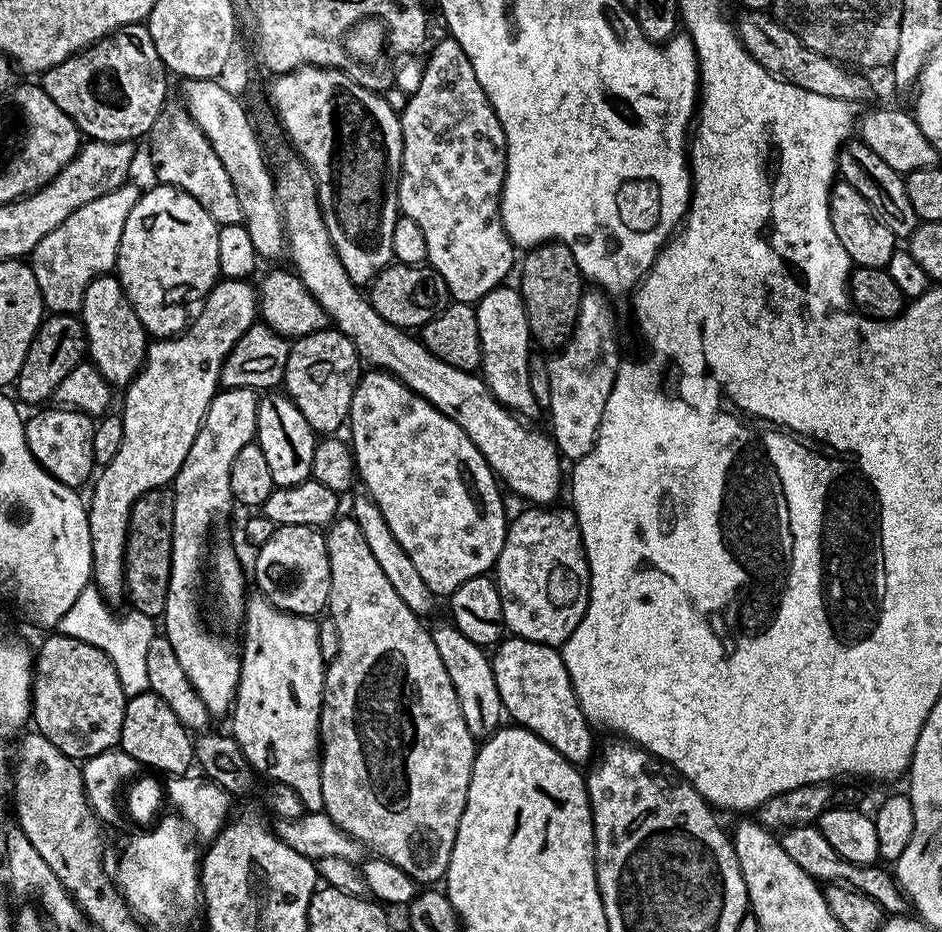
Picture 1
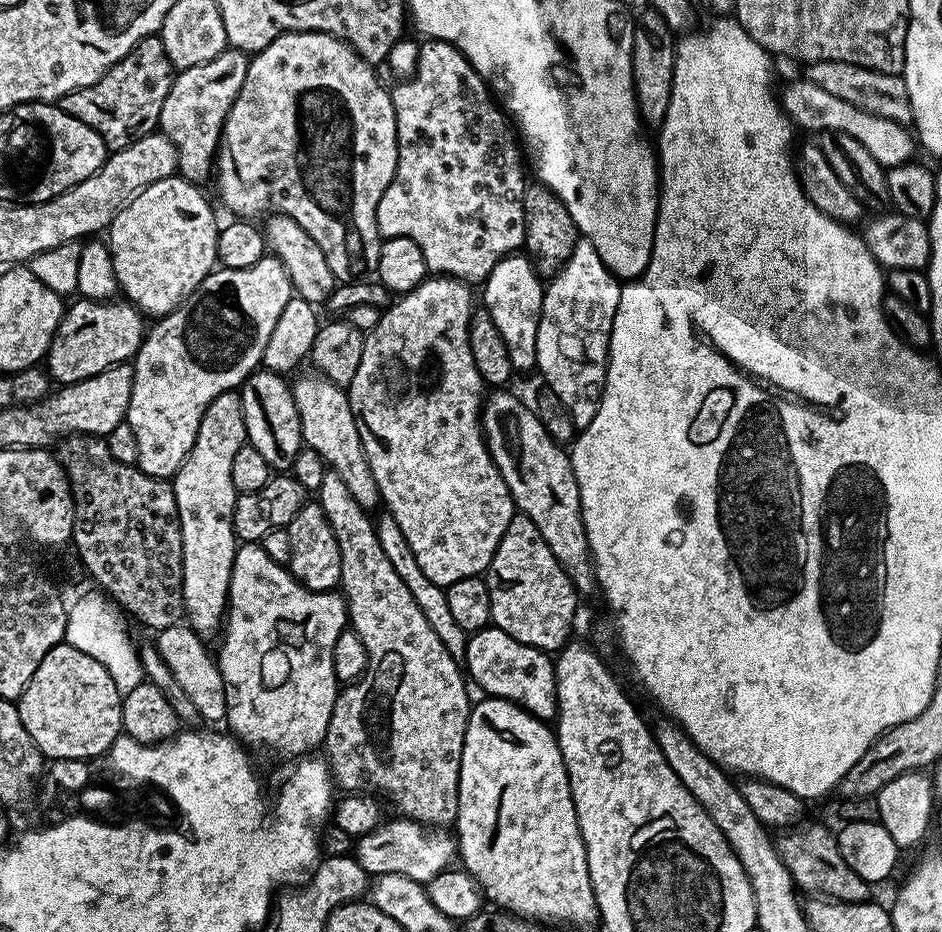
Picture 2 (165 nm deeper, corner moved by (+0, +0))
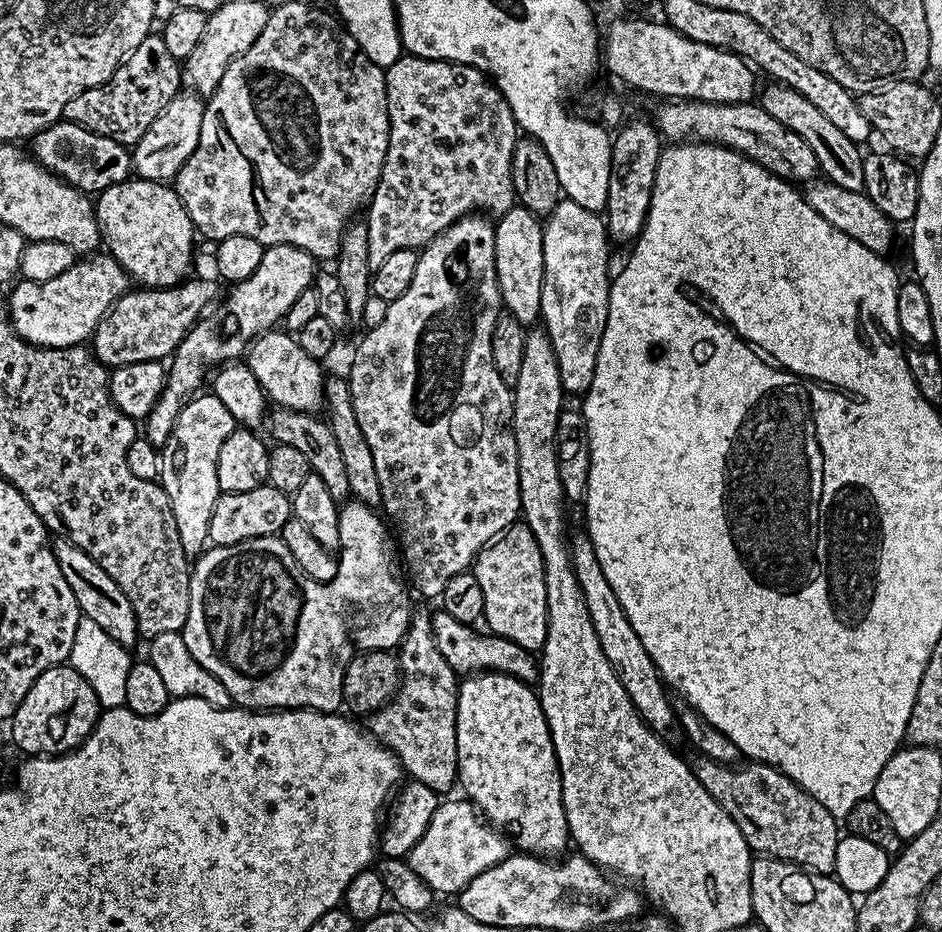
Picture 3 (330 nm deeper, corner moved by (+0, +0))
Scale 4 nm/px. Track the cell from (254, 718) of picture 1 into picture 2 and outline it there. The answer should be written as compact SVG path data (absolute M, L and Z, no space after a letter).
M244 542L236 549L236 557L230 570L230 586L228 587L228 606L226 615L222 621L223 627L240 628L241 636L224 636L220 640L220 652L218 651L218 663L222 682L226 686L226 724L229 724L231 735L241 745L261 744L269 748L276 756L292 756L291 758L303 758L315 753L324 743L324 735L330 726L330 714L334 710L334 702L338 695L338 681L334 674L334 642L338 642L338 634L349 627L348 606L344 603L344 597L339 591L315 592L307 588L305 584L299 584L285 565L274 562L274 558L266 555L259 543Z

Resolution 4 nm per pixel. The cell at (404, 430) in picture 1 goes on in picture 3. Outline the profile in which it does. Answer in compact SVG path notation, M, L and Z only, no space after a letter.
M473 214L454 222L445 232L438 234L429 244L424 245L418 255L418 270L406 294L402 294L402 298L391 301L386 310L386 318L382 318L378 326L369 328L363 333L365 336L361 338L360 345L356 348L356 357L352 360L352 373L347 373L346 376L358 426L362 426L362 434L366 434L366 442L370 445L370 455L374 457L374 470L378 473L378 486L382 490L380 499L382 512L394 525L394 532L398 537L398 548L402 553L402 568L406 573L407 583L415 591L417 588L422 595L432 596L432 598L439 598L444 593L446 582L450 582L450 578L469 571L473 567L476 555L488 547L501 532L505 532L511 524L517 523L521 515L518 450L512 433L514 392L509 384L502 382L502 378L498 378L498 370L494 370L494 358L490 350L494 322L502 311L500 287L496 281L495 241L496 230L493 221L483 215Z

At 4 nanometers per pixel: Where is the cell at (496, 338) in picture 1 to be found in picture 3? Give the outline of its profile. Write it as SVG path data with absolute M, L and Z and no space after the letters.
M517 206L505 216L499 217L494 224L496 241L494 258L496 259L496 281L500 287L500 303L503 311L514 314L518 322L532 326L540 320L542 302L542 282L544 281L544 224L541 217L530 210Z

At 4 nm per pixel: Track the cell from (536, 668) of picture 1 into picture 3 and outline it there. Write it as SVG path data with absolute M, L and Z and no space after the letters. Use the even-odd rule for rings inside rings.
M442 610L431 613L432 633L434 642L441 652L442 658L450 662L450 666L458 674L479 674L482 672L501 672L507 676L513 676L523 684L532 686L540 678L540 661L537 653L531 648L518 646L518 642L510 642L506 638L495 634L485 634L470 624L458 622L458 618L450 618ZM484 635L484 636L483 636Z

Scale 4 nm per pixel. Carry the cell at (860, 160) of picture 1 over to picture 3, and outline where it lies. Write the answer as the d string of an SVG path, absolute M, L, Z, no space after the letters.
M768 82L763 85L762 91L758 96L758 103L766 110L766 114L770 114L770 118L778 118L778 122L782 122L782 126L786 126L790 130L794 130L794 134L798 134L798 138L806 141L806 146L810 146L810 150L814 150L814 158L818 158L818 166L821 173L827 179L834 181L838 186L843 186L845 190L854 190L855 192L864 191L864 183L862 182L862 162L864 156L858 147L858 144L851 141L846 135L838 130L830 119L822 114L813 102L807 100L802 94L791 91L787 85L777 82Z

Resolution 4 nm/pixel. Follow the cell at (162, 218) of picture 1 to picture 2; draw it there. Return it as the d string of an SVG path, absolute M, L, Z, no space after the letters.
M177 174L146 186L106 229L120 292L152 318L167 316L217 267L218 223L201 189Z

